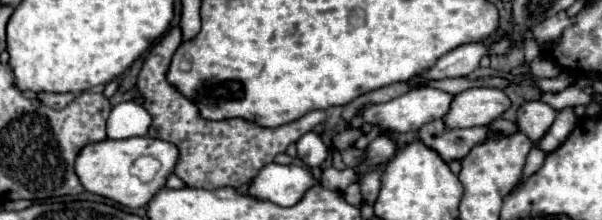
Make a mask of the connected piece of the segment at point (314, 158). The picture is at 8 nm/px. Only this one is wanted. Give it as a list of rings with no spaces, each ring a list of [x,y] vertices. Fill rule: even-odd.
[[[314,132],[304,134],[296,142],[296,148],[298,148],[298,158],[308,166],[320,166],[328,156],[328,148],[320,140],[320,136],[314,134]]]

